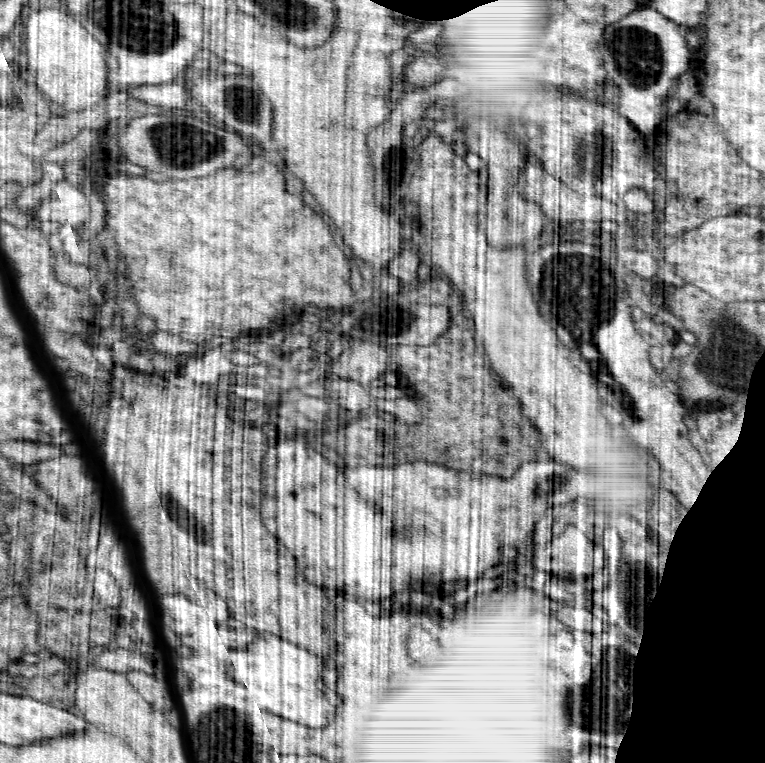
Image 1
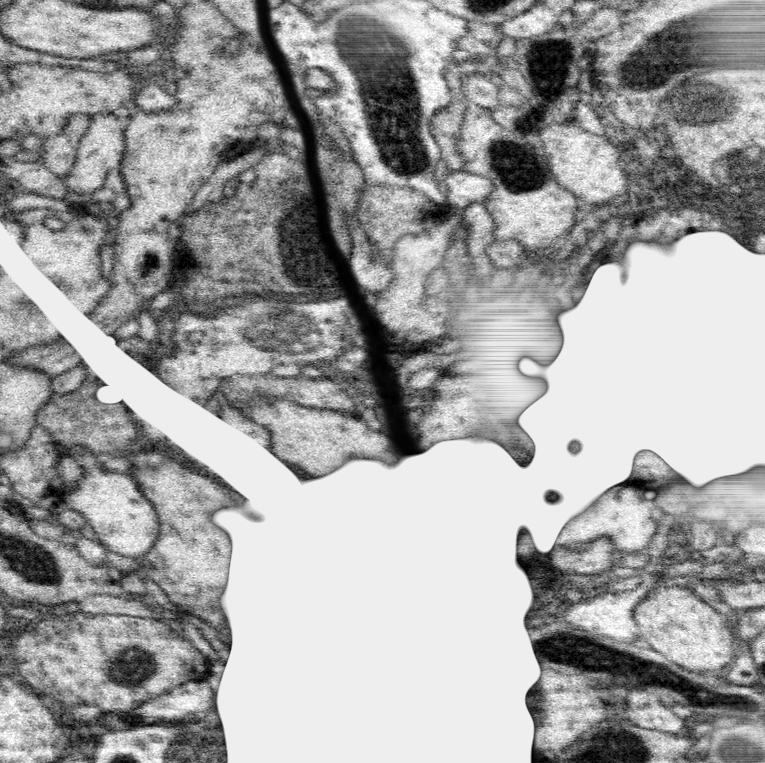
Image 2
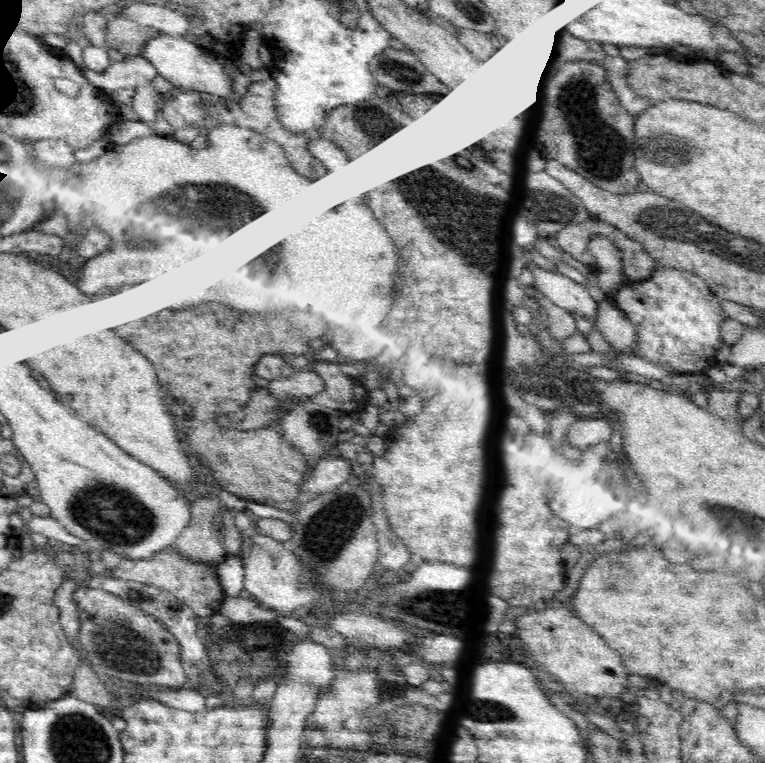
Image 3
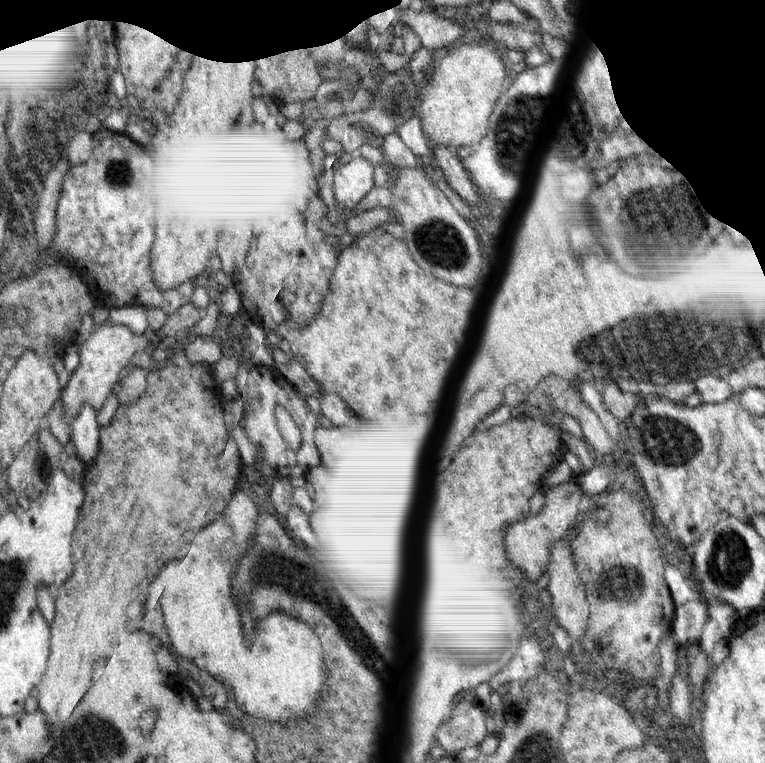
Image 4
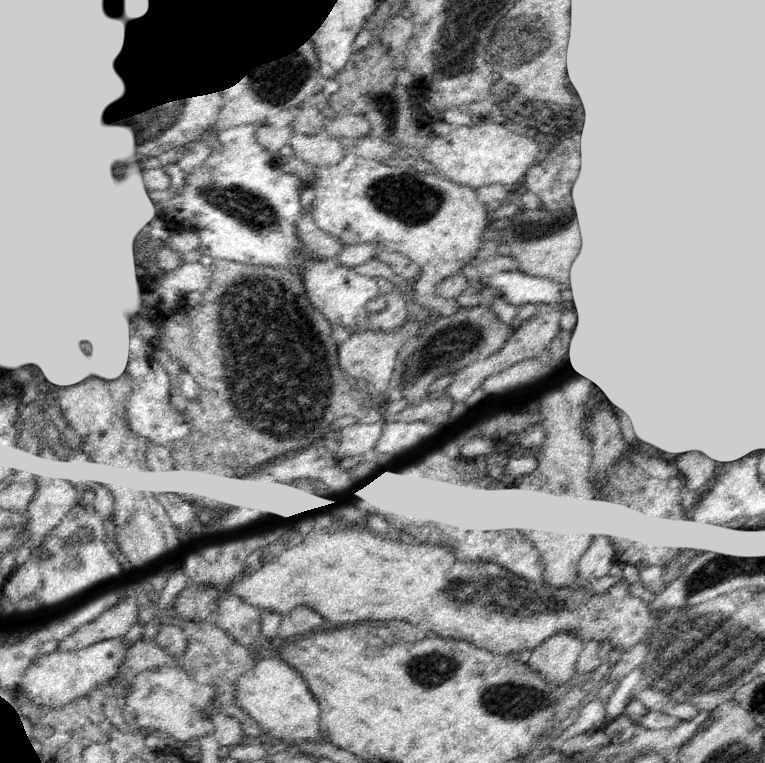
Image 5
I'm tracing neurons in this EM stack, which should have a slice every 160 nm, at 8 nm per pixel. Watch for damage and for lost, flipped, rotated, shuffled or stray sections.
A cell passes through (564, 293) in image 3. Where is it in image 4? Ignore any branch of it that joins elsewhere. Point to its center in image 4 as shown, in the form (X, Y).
(110, 349)

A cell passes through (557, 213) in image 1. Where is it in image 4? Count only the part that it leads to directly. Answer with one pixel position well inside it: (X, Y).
(567, 595)

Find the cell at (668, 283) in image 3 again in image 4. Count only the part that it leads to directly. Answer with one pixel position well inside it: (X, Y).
(104, 223)

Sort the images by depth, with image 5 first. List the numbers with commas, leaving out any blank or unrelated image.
5, 2, 4, 1, 3

